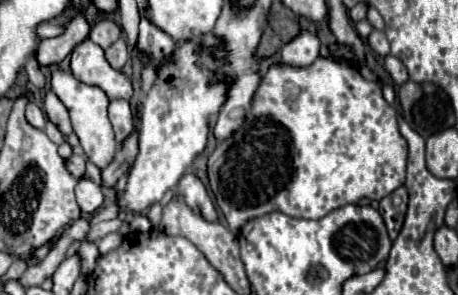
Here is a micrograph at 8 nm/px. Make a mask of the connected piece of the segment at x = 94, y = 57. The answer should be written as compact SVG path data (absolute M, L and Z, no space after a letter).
M89 39L73 49L69 69L79 81L101 87L113 101L131 101L133 97L131 79L123 71L113 69L109 61L105 61L105 51Z

